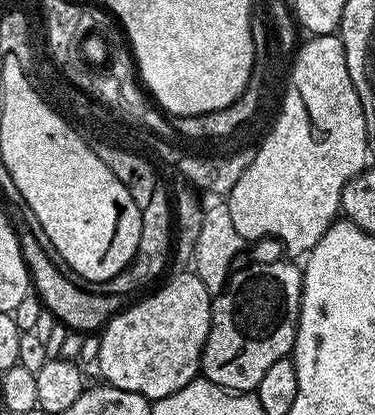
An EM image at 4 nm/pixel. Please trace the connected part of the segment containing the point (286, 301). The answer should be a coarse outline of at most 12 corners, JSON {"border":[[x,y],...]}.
{"border":[[301,266],[237,268],[212,298],[203,380],[250,393],[289,356]]}

